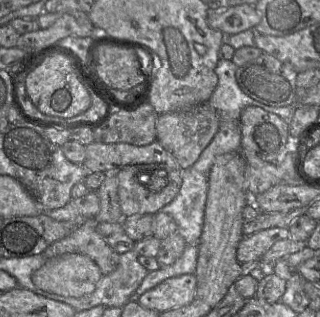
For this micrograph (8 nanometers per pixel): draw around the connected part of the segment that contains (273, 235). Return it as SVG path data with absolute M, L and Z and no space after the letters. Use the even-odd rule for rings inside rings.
M272 227L244 236L236 250L236 258L241 265L257 264L274 243L289 238L286 227Z

